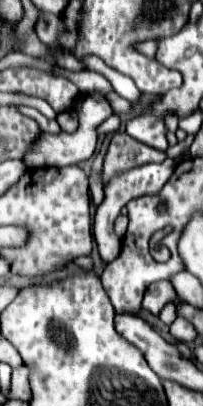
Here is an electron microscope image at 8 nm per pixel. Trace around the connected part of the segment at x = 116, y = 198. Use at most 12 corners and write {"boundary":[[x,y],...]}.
{"boundary":[[177,160],[145,164],[113,176],[95,212],[95,240],[105,262],[119,256],[113,222],[135,196],[151,194]]}

